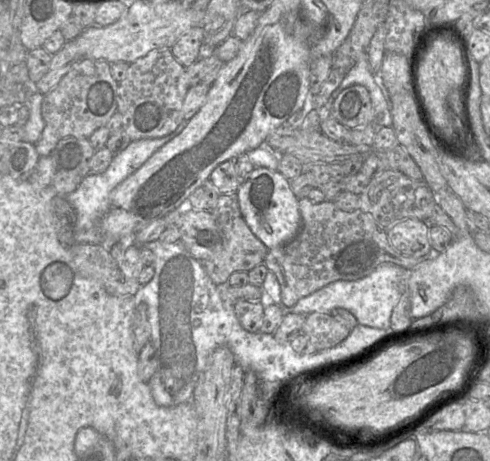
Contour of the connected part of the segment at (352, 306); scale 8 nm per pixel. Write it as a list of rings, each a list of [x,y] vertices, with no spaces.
[[[383,263],[375,268],[368,276],[355,281],[338,280],[300,299],[291,307],[284,306],[281,300],[280,284],[272,272],[268,272],[262,284],[262,290],[267,292],[273,302],[279,305],[284,315],[295,313],[307,316],[311,313],[330,314],[335,308],[351,312],[358,323],[364,326],[390,329],[390,318],[394,307],[406,290],[410,270],[391,263]]]

